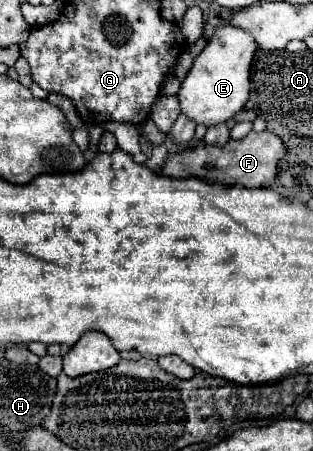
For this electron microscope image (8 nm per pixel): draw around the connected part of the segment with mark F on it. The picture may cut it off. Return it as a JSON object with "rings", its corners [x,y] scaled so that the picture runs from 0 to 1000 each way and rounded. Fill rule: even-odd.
{"rings":[[[799,290],[780,308],[735,308],[716,326],[671,326],[639,322],[607,335],[581,335],[556,344],[524,370],[518,384],[569,397],[658,397],[658,401],[696,401],[709,410],[780,410],[780,415],[863,415],[882,397],[888,361],[914,348],[914,322],[895,304],[882,304],[863,290]]]}

